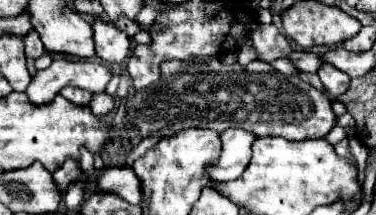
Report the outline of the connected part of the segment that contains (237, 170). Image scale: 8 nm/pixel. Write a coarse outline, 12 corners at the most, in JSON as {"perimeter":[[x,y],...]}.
{"perimeter":[[221,133],[223,153],[207,167],[211,181],[237,179],[251,161],[255,135]]}

